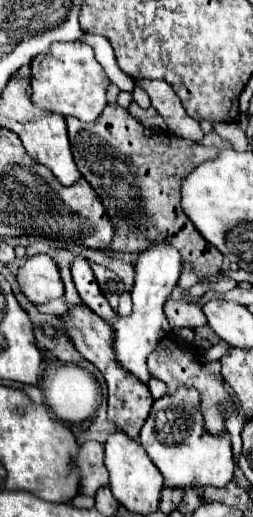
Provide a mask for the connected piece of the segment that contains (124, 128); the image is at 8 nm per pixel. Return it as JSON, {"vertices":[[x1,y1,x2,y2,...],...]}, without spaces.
{"vertices":[[110,104,98,120,90,124,72,116,66,118,66,124,78,172,94,188,114,226,112,252,138,254,138,250,146,250,154,238,166,238,166,242,182,254,182,264,190,266,196,274,212,276,220,272,224,256,198,234,180,206,184,176,194,170,194,166,208,162,208,158,216,158,218,148,206,148,194,140,150,130,130,116,126,108]]}

